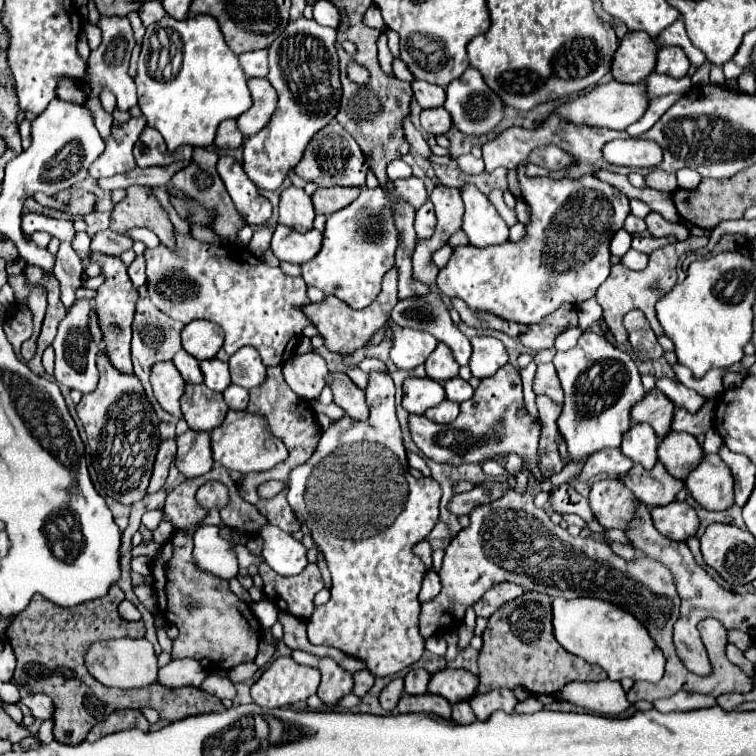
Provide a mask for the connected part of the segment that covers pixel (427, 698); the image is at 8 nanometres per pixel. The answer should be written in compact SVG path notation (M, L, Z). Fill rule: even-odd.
M401 695L397 709L401 713L433 713L443 719L451 719L451 705L445 697L439 695Z

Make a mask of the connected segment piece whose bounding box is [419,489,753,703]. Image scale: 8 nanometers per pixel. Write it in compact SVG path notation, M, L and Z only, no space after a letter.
M507 489L505 495L497 501L473 509L469 513L469 519L469 527L461 529L445 549L443 569L439 573L443 585L441 593L433 601L421 605L419 631L423 637L459 629L459 625L463 625L467 607L475 605L491 585L511 581L521 585L523 589L545 593L551 597L599 597L611 601L619 607L625 607L625 611L633 613L647 627L667 659L665 675L659 683L635 683L627 691L629 703L635 703L639 699L653 703L655 699L671 697L681 689L689 693L707 693L713 697L735 691L747 693L753 689L751 679L725 657L727 631L717 619L707 619L707 629L701 629L713 673L709 677L699 677L681 665L671 639L673 623L679 617L679 595L675 591L671 571L653 557L637 553L633 561L625 561L601 541L569 535L565 527L553 525L547 513L535 507L533 495L529 495L527 491L517 493L513 489Z

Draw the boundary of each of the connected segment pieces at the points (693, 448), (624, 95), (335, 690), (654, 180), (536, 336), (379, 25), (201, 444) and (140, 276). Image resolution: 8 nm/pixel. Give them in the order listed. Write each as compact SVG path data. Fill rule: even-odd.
M671 431L657 447L657 457L665 465L667 473L685 481L687 475L701 463L703 449L693 435Z
M611 81L607 85L599 85L585 95L565 101L557 105L551 113L557 113L557 117L565 119L565 123L577 123L577 125L591 125L591 127L607 127L607 129L625 129L627 125L641 119L641 115L647 109L649 99L645 97L645 83L627 85L619 81Z
M297 649L291 653L291 657L301 665L317 667L321 671L321 685L317 697L323 701L325 707L335 709L339 705L339 699L353 691L353 675L345 671L341 665L337 665L335 659L317 657L313 653L297 651Z
M653 169L649 175L645 175L645 185L651 189L673 193L677 188L677 177L676 175L669 175L667 171Z
M563 303L557 311L547 315L541 323L529 325L529 331L519 335L519 341L525 347L533 349L533 351L551 349L557 335L561 335L565 329L575 327L575 325L577 325L577 309L575 309L575 305Z
M372 4L365 12L363 22L368 27L377 29L379 31L384 31L386 28L384 20L381 16L381 12L379 11L379 8L374 4Z
M187 431L181 437L177 437L177 455L175 455L175 467L185 477L199 477L205 475L213 465L211 455L211 441L209 433L201 431Z
M137 257L131 265L129 265L129 277L133 281L133 285L139 289L141 285L147 283L147 275L145 275L145 257Z

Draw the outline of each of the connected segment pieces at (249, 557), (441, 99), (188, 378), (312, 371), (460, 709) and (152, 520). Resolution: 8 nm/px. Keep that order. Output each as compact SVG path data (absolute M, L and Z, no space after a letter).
M236 545L234 551L237 555L239 567L241 568L249 568L251 564L259 566L262 562L259 557L249 552L246 545Z
M413 81L413 93L421 105L421 109L433 109L433 107L441 107L445 103L445 89L439 85L431 85L431 83L423 83L423 81Z
M181 349L173 357L173 365L177 367L177 371L185 379L185 383L203 383L203 373L199 369L199 361L193 355L189 355L187 351Z
M303 353L293 355L289 363L283 365L283 375L287 385L293 393L297 393L301 399L311 401L319 397L321 389L325 387L325 375L327 375L327 363L319 353Z
M461 701L461 703L453 705L453 721L461 723L461 725L475 721L475 715L473 715L473 709L471 709L469 701Z
M163 509L147 511L147 513L143 515L143 525L145 525L149 531L153 531L153 529L161 523L161 519L163 519Z

